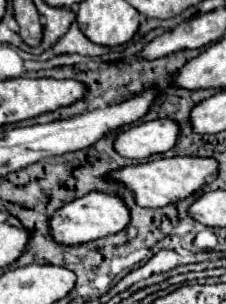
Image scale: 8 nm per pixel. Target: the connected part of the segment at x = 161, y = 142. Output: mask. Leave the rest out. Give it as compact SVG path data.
M154 119L120 131L114 139L116 153L130 159L146 159L166 153L178 139L178 125L170 119Z

